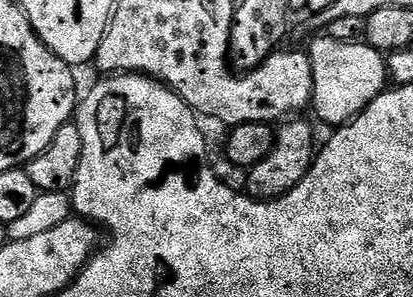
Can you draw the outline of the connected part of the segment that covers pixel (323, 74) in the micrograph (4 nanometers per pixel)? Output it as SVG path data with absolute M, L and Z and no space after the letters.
M328 34L318 35L313 42L307 48L313 71L311 112L325 124L348 124L367 105L375 102L377 96L386 91L390 83L386 57L364 42L340 44Z

